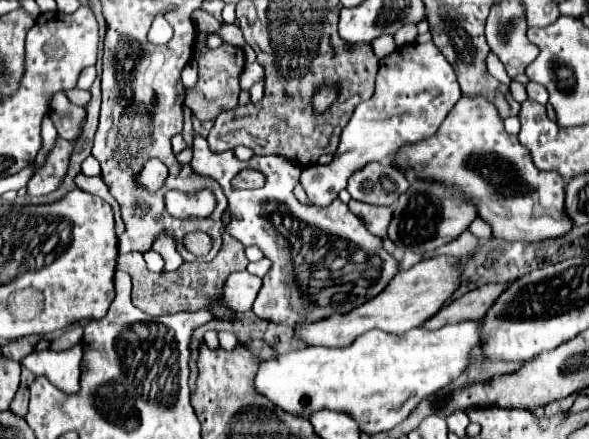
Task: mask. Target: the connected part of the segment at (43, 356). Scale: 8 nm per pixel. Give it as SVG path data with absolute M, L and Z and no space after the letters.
M82 340L62 352L56 350L36 350L22 366L36 376L48 376L52 384L62 388L64 392L78 392L78 378L80 378L80 360L82 360Z

